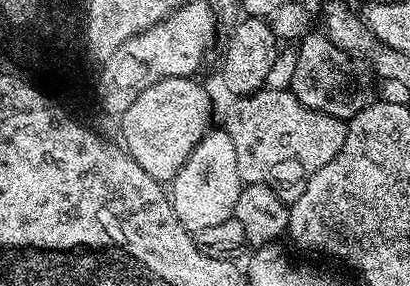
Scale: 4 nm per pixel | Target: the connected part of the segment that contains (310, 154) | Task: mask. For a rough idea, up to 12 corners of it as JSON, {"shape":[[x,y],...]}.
{"shape":[[285,87],[229,101],[243,185],[281,200],[344,146],[346,124]]}

